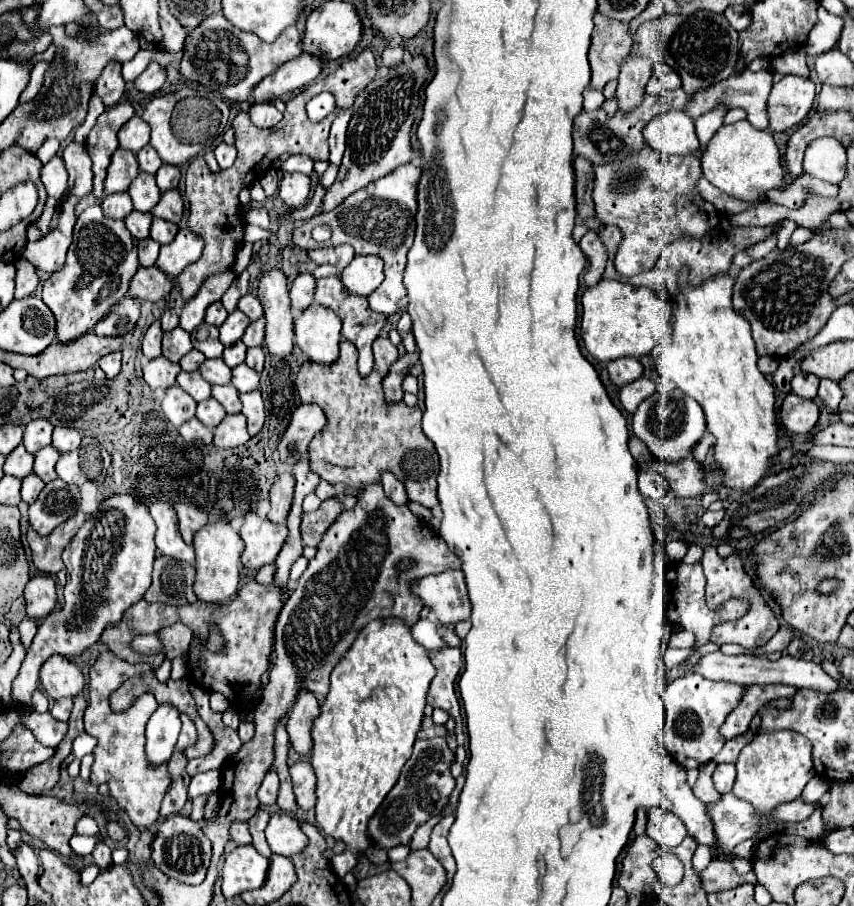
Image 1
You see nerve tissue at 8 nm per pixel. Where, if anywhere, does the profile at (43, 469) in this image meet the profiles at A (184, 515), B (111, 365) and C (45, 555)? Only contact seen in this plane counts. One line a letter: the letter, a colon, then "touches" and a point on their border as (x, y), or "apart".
A: apart
B: apart
C: apart

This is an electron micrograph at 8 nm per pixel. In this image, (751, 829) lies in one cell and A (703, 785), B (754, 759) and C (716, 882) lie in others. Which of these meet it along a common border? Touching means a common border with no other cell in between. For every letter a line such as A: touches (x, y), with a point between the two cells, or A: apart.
A: touches (714, 801)
B: touches (747, 802)
C: touches (721, 857)

